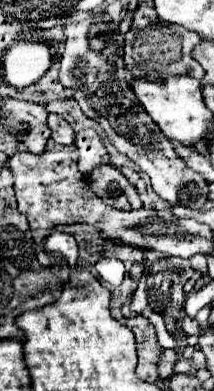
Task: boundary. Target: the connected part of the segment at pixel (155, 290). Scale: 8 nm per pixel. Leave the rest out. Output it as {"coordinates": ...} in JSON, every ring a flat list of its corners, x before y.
{"coordinates":[[146,250,146,260,144,260,144,276,140,278,140,284,132,296,132,310,138,314,138,304,150,304,154,312,160,312,164,316,180,318,182,316,182,302,184,302,184,284,190,280,194,270,190,268,188,260,176,258,176,256,162,256,152,250]]}

